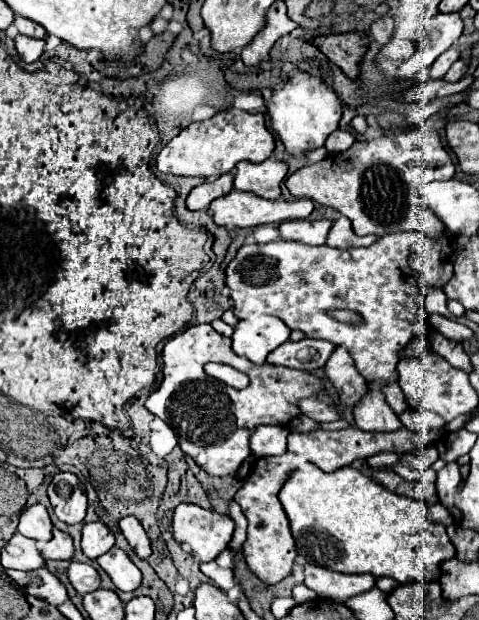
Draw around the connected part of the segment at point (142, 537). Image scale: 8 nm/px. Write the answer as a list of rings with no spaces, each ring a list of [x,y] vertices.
[[[126,515],[124,519],[120,519],[120,529],[122,529],[124,537],[128,539],[128,543],[134,547],[134,551],[138,553],[138,557],[148,559],[152,555],[152,545],[150,545],[148,533],[144,531],[138,517]]]

